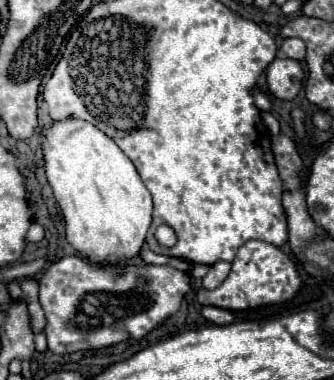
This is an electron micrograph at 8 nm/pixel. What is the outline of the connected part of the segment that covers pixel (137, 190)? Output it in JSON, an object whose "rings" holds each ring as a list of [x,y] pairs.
{"rings":[[[69,116],[41,132],[45,176],[65,218],[67,240],[95,264],[135,258],[151,224],[153,202],[133,162],[97,126]]]}

